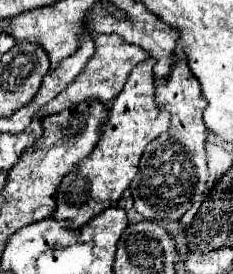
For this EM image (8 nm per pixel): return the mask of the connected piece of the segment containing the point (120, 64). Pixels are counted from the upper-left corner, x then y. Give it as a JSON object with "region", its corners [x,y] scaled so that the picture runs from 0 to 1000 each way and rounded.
{"region":[[[412,124],[403,131],[403,175],[412,190],[395,197],[395,212],[378,219],[378,234],[361,241],[361,255],[326,277],[326,292],[283,321],[266,328],[232,365],[215,365],[206,380],[189,380],[155,423],[189,431],[206,416],[240,416],[240,409],[266,409],[283,394],[309,394],[343,372],[378,372],[378,365],[412,365],[412,372],[438,372],[438,380],[464,380],[472,365],[489,365],[524,314],[541,307],[541,285],[558,277],[567,248],[627,219],[635,197],[618,182],[592,182],[592,168],[558,168],[549,153],[524,153],[524,139],[506,139],[498,124]]]}

